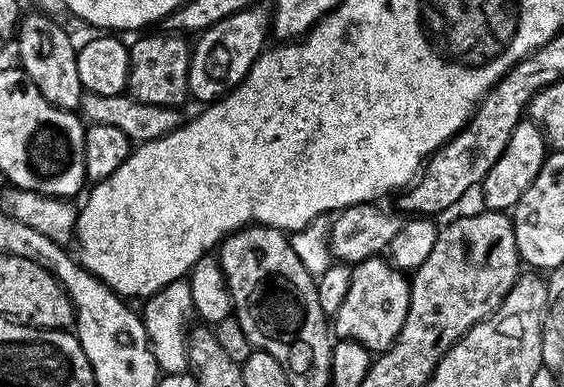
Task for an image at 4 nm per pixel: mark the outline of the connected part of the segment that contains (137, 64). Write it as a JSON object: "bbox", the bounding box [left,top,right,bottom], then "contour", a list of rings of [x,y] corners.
{"bbox":[127,32,192,108],"contour":[[[162,32],[163,34],[147,34],[144,33],[142,36],[144,38],[139,38],[134,43],[130,43],[129,49],[131,55],[129,56],[129,80],[127,81],[127,90],[129,91],[132,98],[141,100],[145,104],[157,104],[158,106],[173,106],[176,108],[182,107],[183,101],[188,101],[191,89],[189,88],[189,68],[191,67],[191,51],[192,47],[189,45],[188,39],[182,34],[177,34],[174,32]]]}

